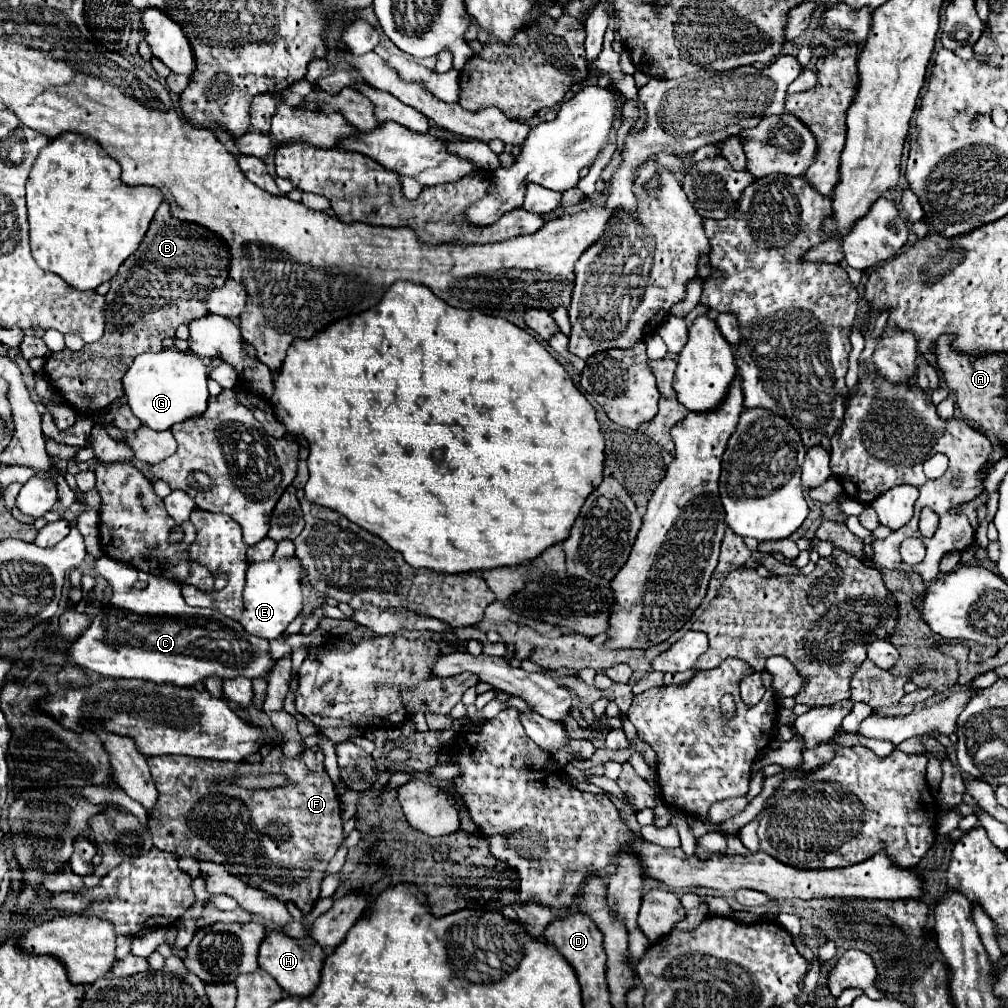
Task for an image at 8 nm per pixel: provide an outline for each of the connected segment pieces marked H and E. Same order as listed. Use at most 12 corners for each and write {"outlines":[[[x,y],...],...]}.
{"outlines":[[[272,931],[260,969],[288,995],[308,997],[326,953]],[[298,559],[248,567],[240,623],[268,641],[302,611]]]}

